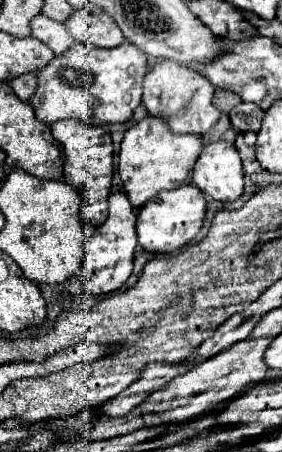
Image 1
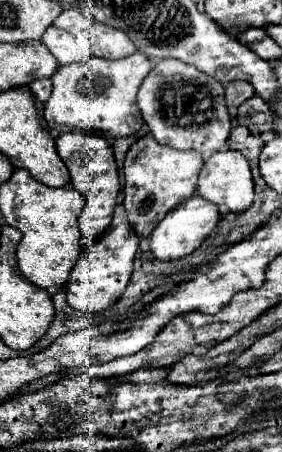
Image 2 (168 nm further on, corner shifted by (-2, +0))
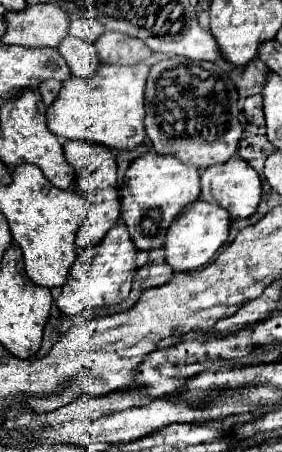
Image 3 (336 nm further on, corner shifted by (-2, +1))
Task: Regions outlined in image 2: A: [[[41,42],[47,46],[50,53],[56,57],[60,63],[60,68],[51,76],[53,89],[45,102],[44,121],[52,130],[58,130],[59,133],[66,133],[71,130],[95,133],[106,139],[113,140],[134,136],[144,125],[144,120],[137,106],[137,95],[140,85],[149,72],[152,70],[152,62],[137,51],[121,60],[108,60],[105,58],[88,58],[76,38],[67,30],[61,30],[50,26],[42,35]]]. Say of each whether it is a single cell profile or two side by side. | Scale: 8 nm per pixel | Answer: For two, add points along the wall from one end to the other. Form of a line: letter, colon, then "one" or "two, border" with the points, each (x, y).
A: two, border (88, 58), (74, 62), (61, 65)

